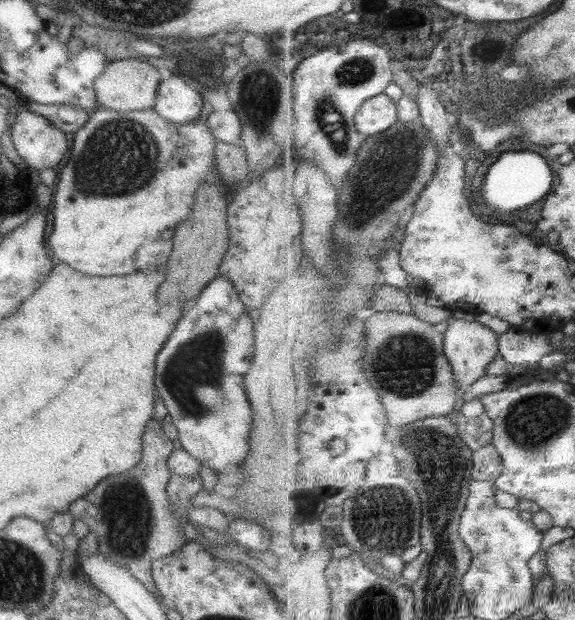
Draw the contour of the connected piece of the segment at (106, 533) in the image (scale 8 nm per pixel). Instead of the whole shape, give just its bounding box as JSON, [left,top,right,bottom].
[68,418,189,600]

